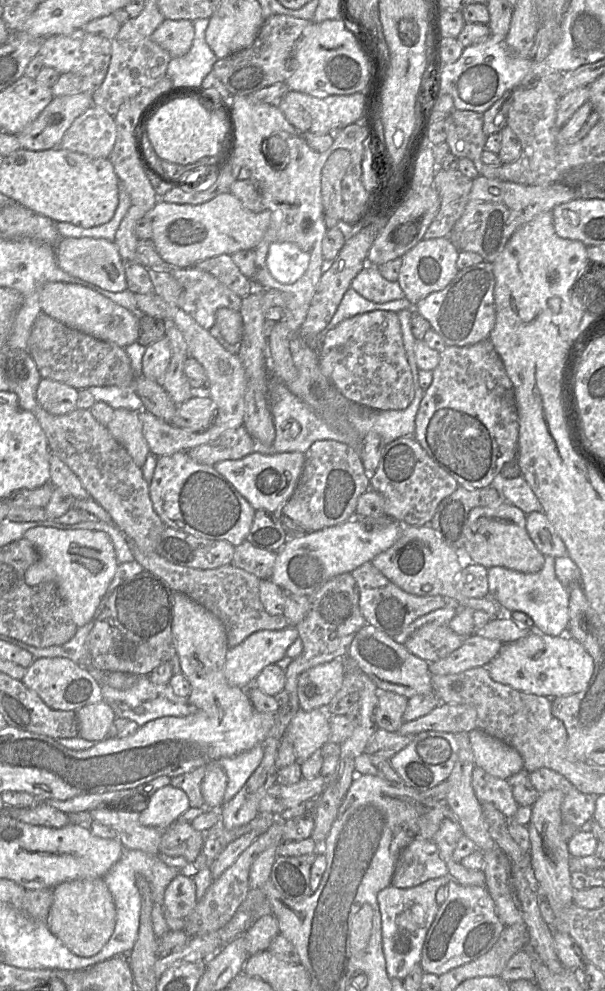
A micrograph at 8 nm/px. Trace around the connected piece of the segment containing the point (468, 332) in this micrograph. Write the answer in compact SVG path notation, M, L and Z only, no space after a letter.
M480 262L459 270L444 289L429 294L414 307L429 321L446 346L473 345L487 339L494 327L494 286L493 264Z

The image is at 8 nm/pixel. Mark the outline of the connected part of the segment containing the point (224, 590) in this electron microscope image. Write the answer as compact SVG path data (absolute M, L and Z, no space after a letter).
M132 545L135 560L155 576L164 580L174 592L182 592L198 604L217 616L223 623L228 646L235 647L253 633L269 630L281 631L290 624L284 615L269 615L260 600L259 585L261 579L231 564L216 569L195 569L176 565L157 552L144 553Z

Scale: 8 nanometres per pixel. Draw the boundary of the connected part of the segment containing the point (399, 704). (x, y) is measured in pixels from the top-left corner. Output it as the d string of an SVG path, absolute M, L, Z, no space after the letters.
M380 692L374 712L374 722L377 729L388 732L398 732L403 725L403 715L408 699L393 692Z

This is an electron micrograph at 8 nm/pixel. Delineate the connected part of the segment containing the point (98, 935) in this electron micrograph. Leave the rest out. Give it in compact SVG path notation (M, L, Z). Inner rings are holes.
M104 878L64 882L54 888L53 896L53 904L46 921L50 932L77 956L88 958L99 953L112 936L116 922L115 904Z

